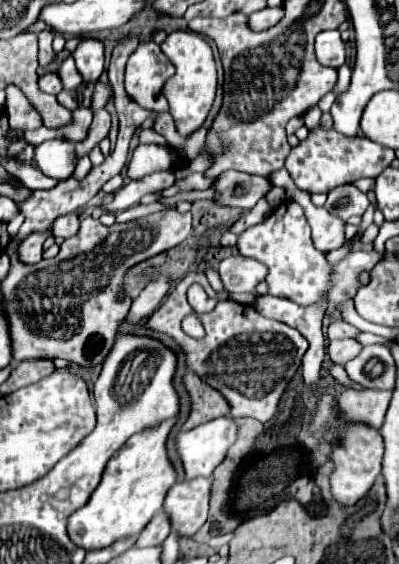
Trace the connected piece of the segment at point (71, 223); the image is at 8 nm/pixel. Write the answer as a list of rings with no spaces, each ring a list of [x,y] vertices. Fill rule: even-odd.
[[[65,214],[65,216],[61,216],[63,218],[63,228],[57,228],[57,224],[53,226],[53,234],[55,236],[63,236],[63,238],[71,238],[71,236],[75,236],[77,232],[79,232],[79,218],[77,218],[77,214]]]

